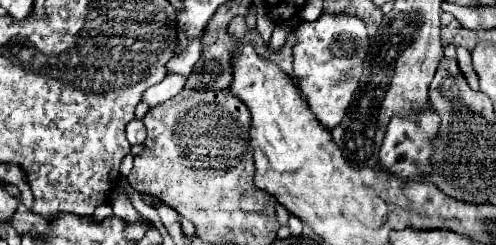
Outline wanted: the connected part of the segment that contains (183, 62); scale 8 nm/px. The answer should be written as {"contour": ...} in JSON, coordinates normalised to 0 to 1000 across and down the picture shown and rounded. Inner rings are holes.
{"contour":[[[395,159],[395,176],[387,176],[387,192],[379,192],[379,216],[351,233],[335,265],[339,306],[371,306],[371,314],[379,314],[387,298],[391,257],[403,241],[403,216],[407,216],[407,184],[403,184],[403,159]]]}

